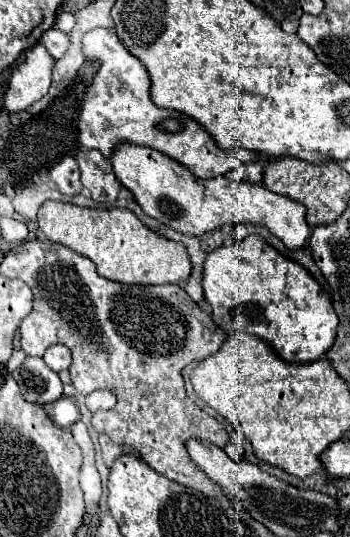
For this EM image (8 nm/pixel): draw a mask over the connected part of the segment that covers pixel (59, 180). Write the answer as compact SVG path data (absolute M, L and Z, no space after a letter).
M64 156L52 170L50 170L52 180L56 182L58 190L66 196L76 196L82 192L82 184L80 184L80 170L78 170L78 162L72 156Z

